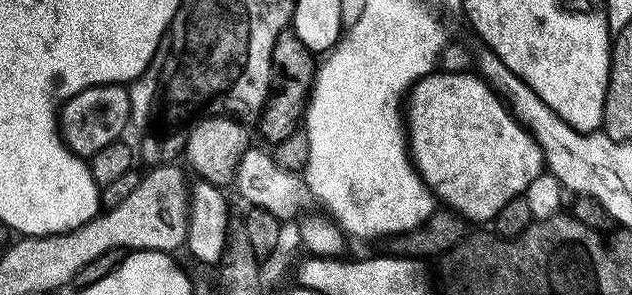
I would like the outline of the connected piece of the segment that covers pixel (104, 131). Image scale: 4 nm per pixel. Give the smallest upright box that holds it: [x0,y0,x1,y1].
[58,84,131,159]

